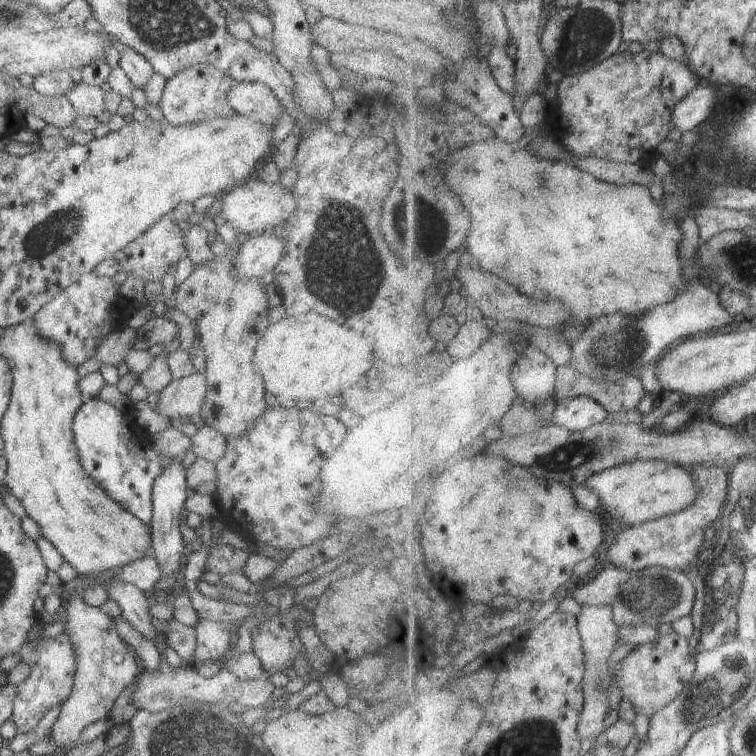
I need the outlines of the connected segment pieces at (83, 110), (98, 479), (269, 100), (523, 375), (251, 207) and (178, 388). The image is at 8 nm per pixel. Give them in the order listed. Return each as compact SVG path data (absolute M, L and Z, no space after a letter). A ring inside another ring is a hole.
M81 82L63 96L72 104L76 115L96 118L105 110L104 91L102 88L94 88Z
M84 397L72 424L74 443L80 467L85 476L100 486L100 489L121 507L126 508L143 524L150 525L153 518L152 492L156 478L171 464L171 459L153 450L150 436L141 428L134 418L132 410L119 412L111 403L100 401L94 397Z
M236 81L228 92L227 102L236 113L266 125L272 123L272 128L278 124L282 112L281 103L274 92L267 85L258 82Z
M531 344L523 349L525 352L513 371L513 380L521 400L537 405L555 399L559 374L556 362Z
M249 178L239 183L232 191L223 195L222 218L232 227L240 239L254 236L258 233L272 231L293 216L296 209L295 199L290 191L281 188L280 184L271 184Z
M196 370L191 376L170 382L160 392L158 406L154 410L170 420L190 420L198 416L206 392L206 376Z

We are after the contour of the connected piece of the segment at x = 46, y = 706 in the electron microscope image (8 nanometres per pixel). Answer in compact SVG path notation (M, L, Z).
M66 631L54 638L38 638L37 633L28 636L18 650L21 663L30 668L30 675L16 685L10 718L21 734L33 732L48 710L70 697L77 672L77 653Z

